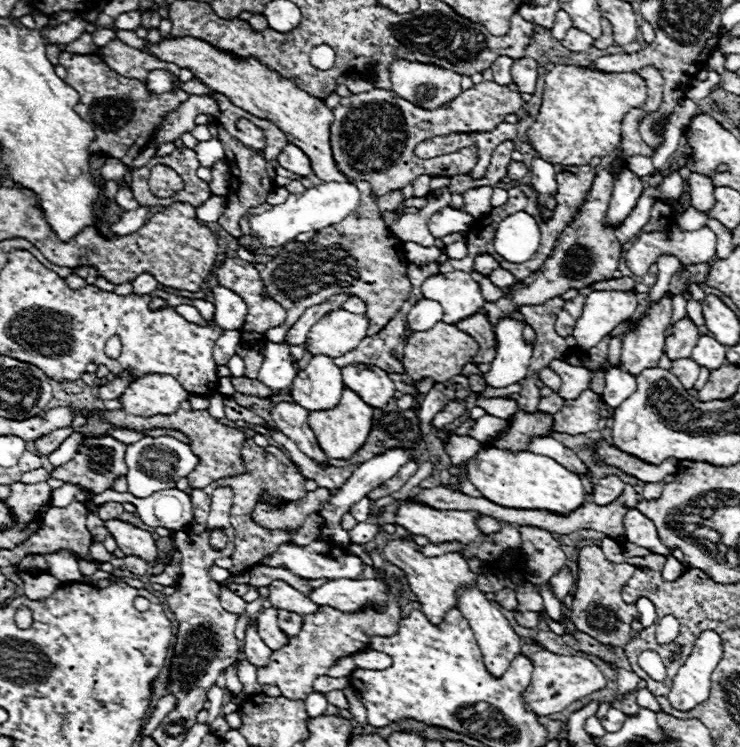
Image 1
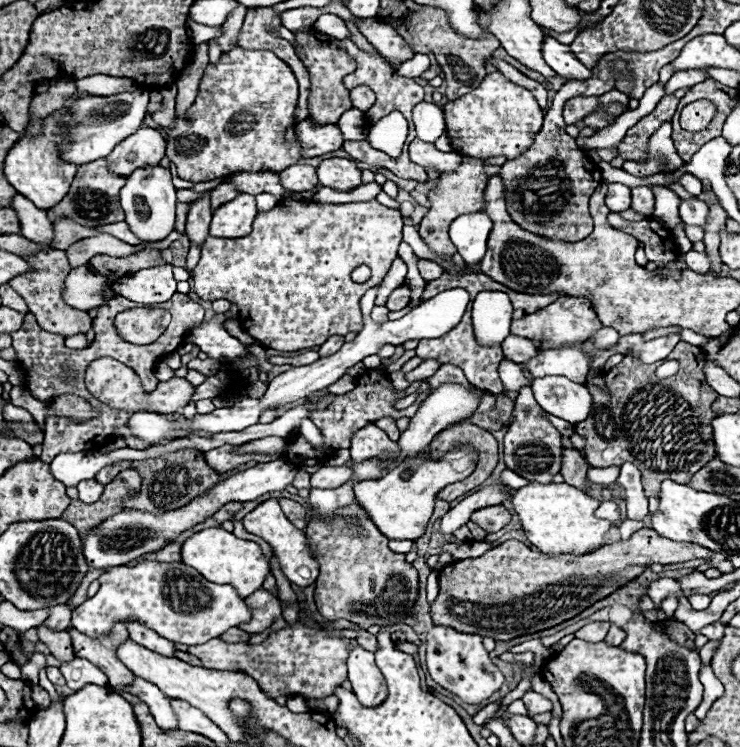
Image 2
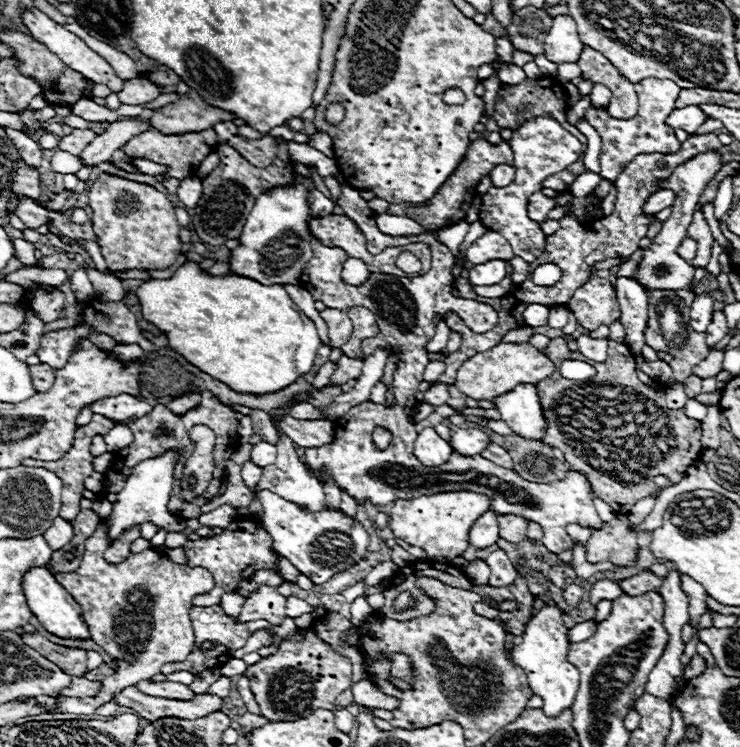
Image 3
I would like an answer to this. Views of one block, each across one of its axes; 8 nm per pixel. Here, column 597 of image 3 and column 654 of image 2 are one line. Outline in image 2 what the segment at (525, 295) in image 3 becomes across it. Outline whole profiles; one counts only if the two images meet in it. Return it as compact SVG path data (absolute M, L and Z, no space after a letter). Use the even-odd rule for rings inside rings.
M610 212L608 222L612 226L618 226L618 230L624 230L626 234L632 234L636 240L644 244L646 258L650 262L656 262L658 270L666 268L666 264L672 260L672 236L668 230L660 228L662 224L656 220L642 220L642 222L628 222L620 218L620 214Z

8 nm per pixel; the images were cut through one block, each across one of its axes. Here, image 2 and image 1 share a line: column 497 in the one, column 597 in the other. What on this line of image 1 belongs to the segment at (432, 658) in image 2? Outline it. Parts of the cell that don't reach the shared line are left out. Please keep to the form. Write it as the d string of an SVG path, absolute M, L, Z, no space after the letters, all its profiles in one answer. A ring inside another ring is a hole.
M542 650L530 658L534 664L534 672L532 672L532 686L526 690L526 702L538 716L562 712L572 702L576 702L584 696L590 696L592 692L602 690L606 686L604 674L588 658L560 656L560 654L552 654L548 650Z

